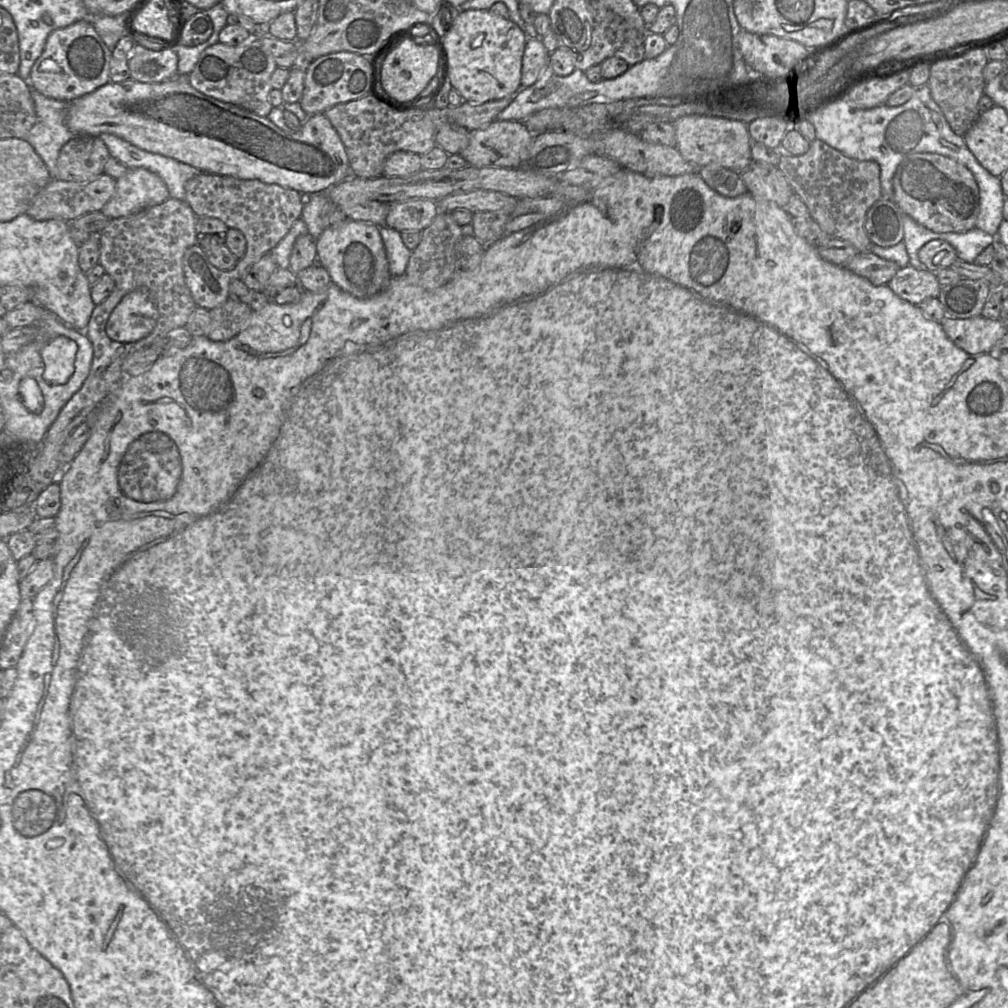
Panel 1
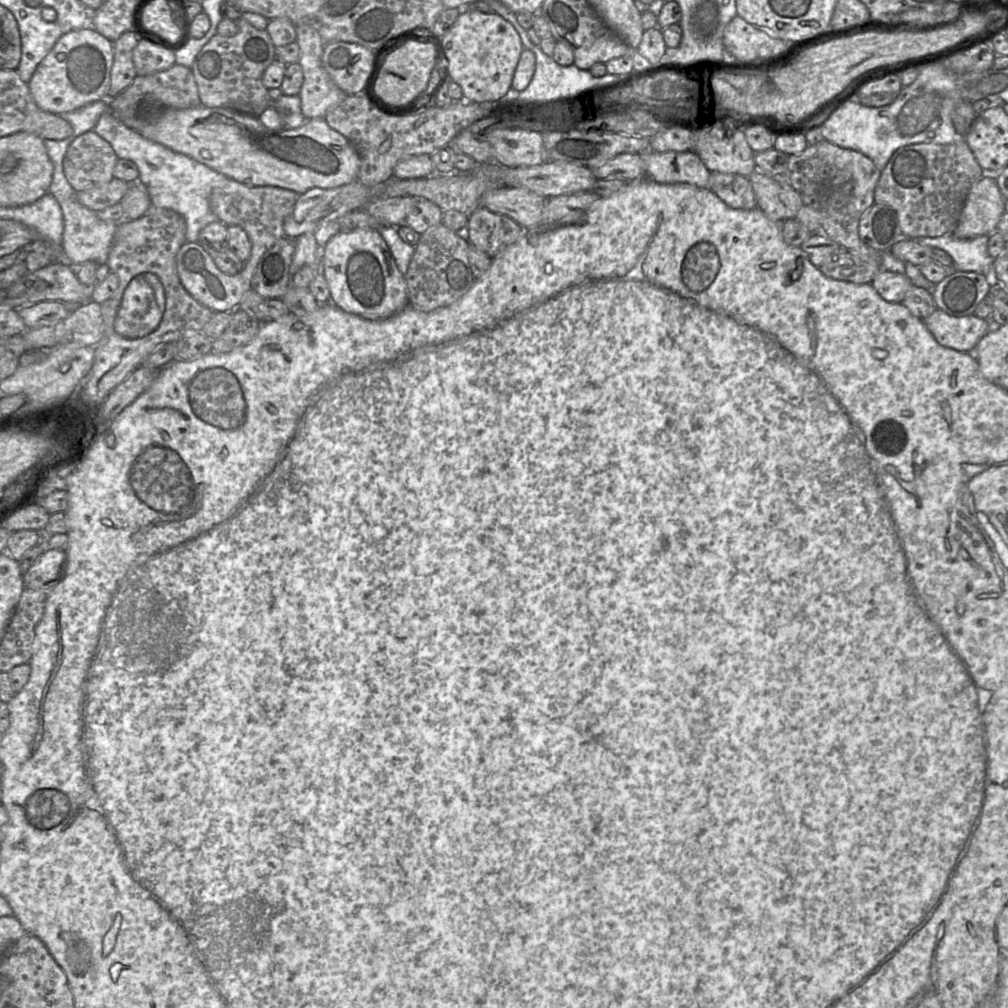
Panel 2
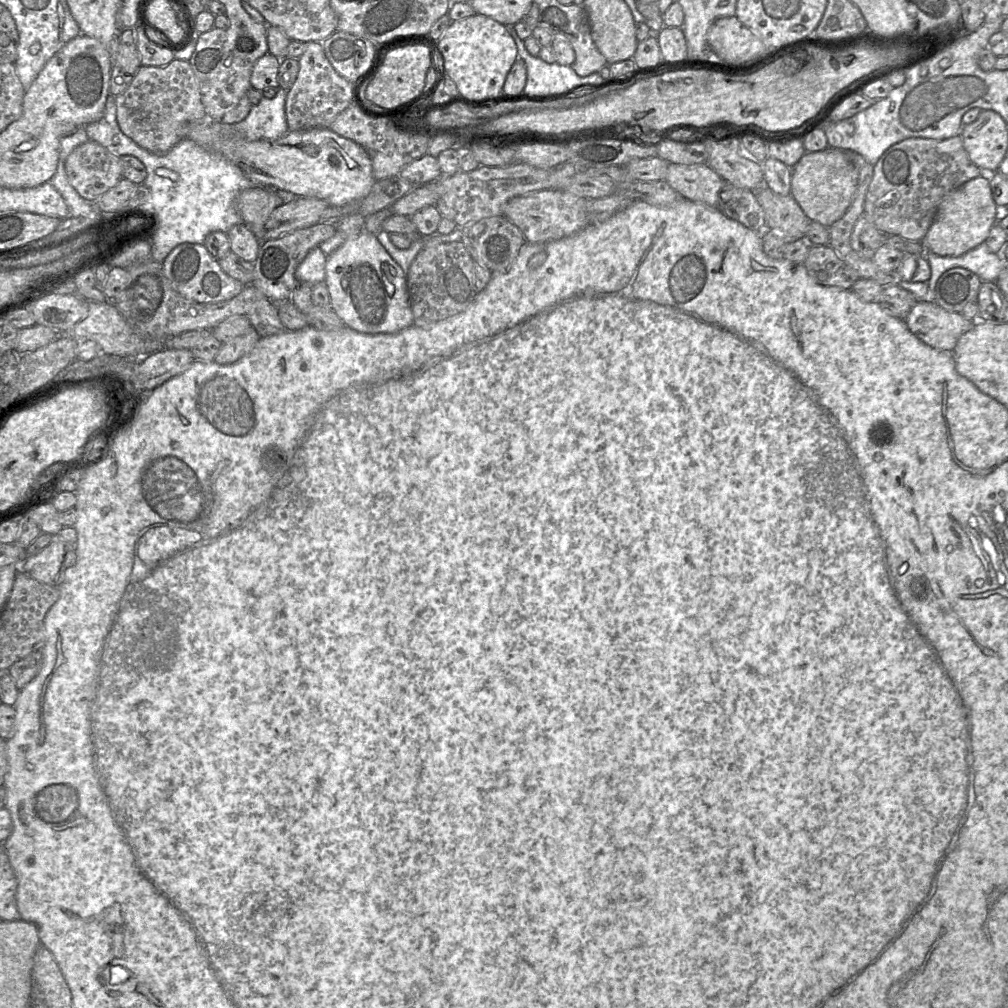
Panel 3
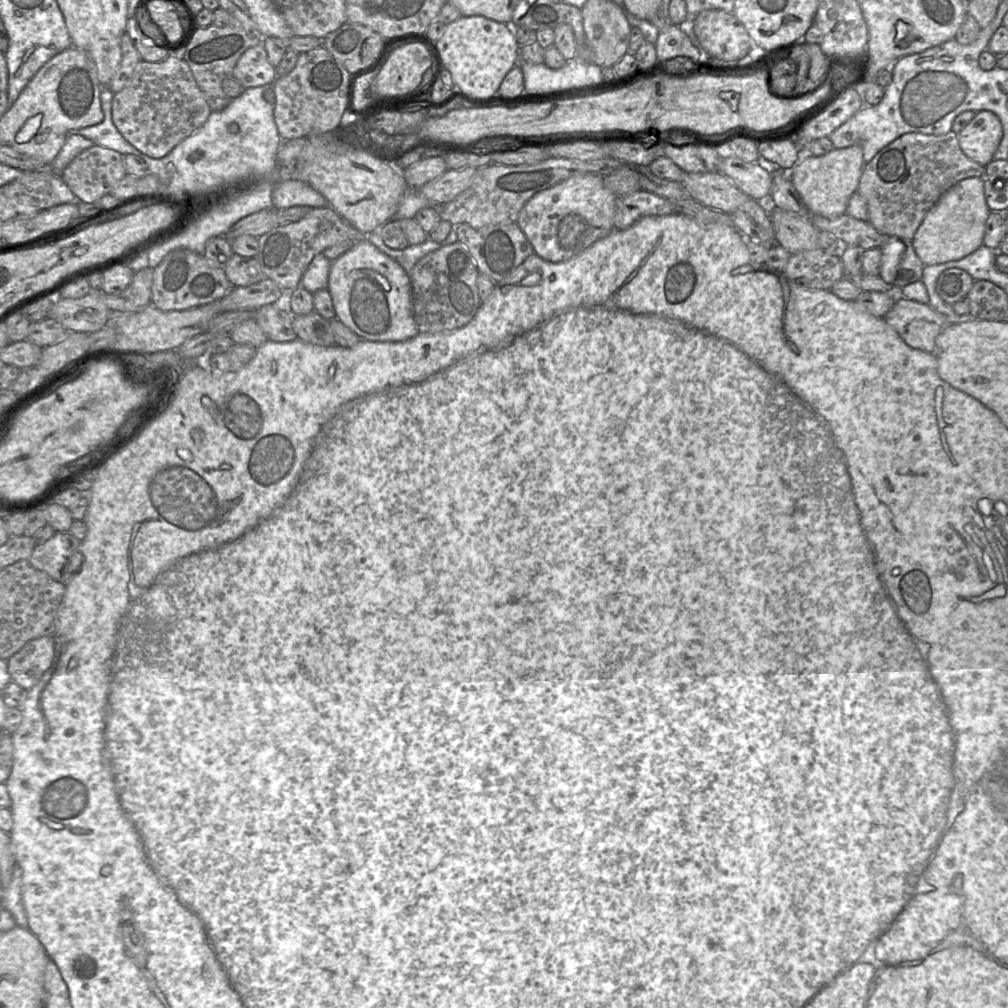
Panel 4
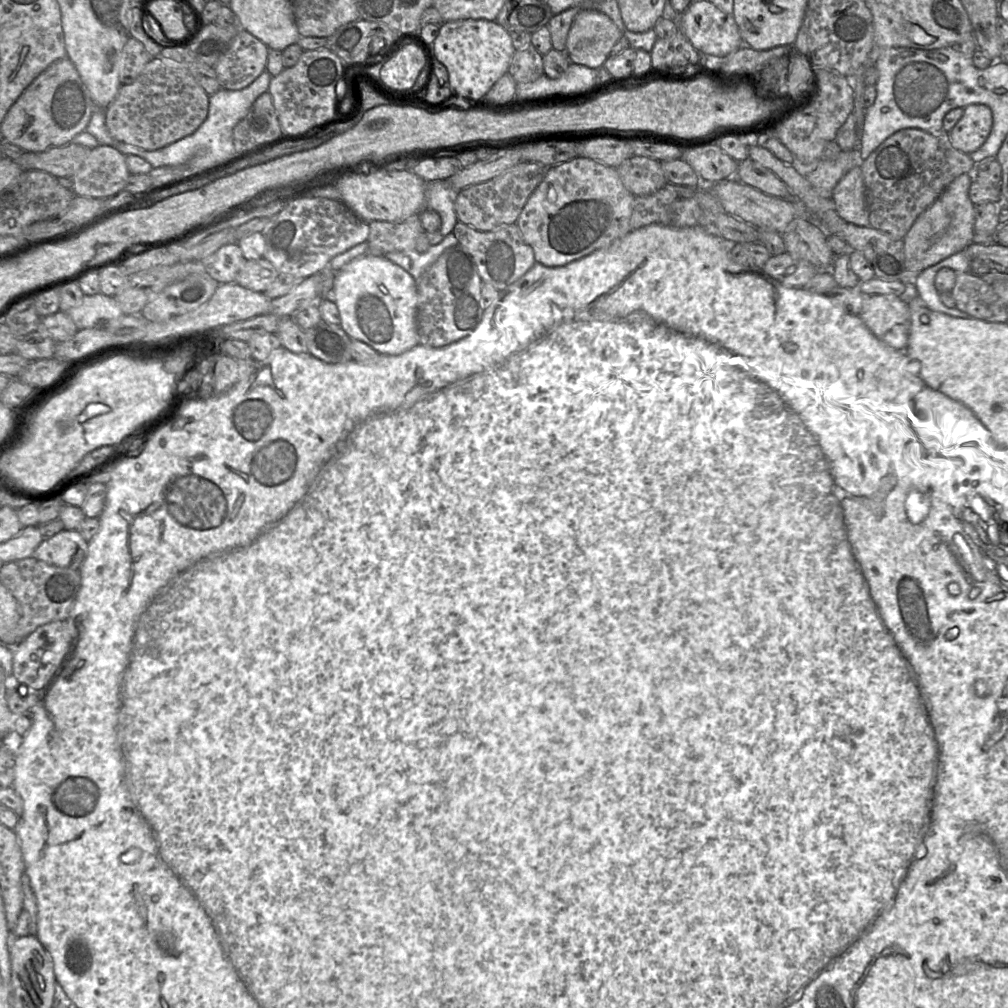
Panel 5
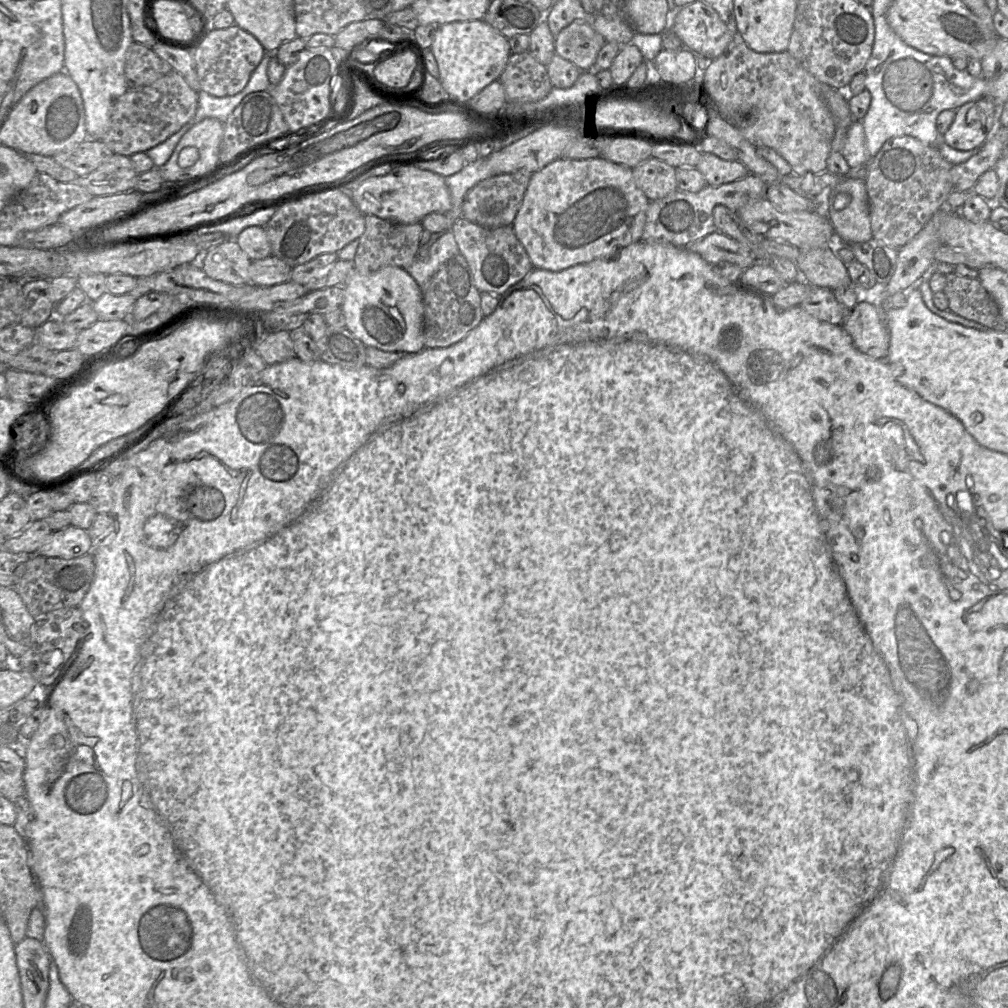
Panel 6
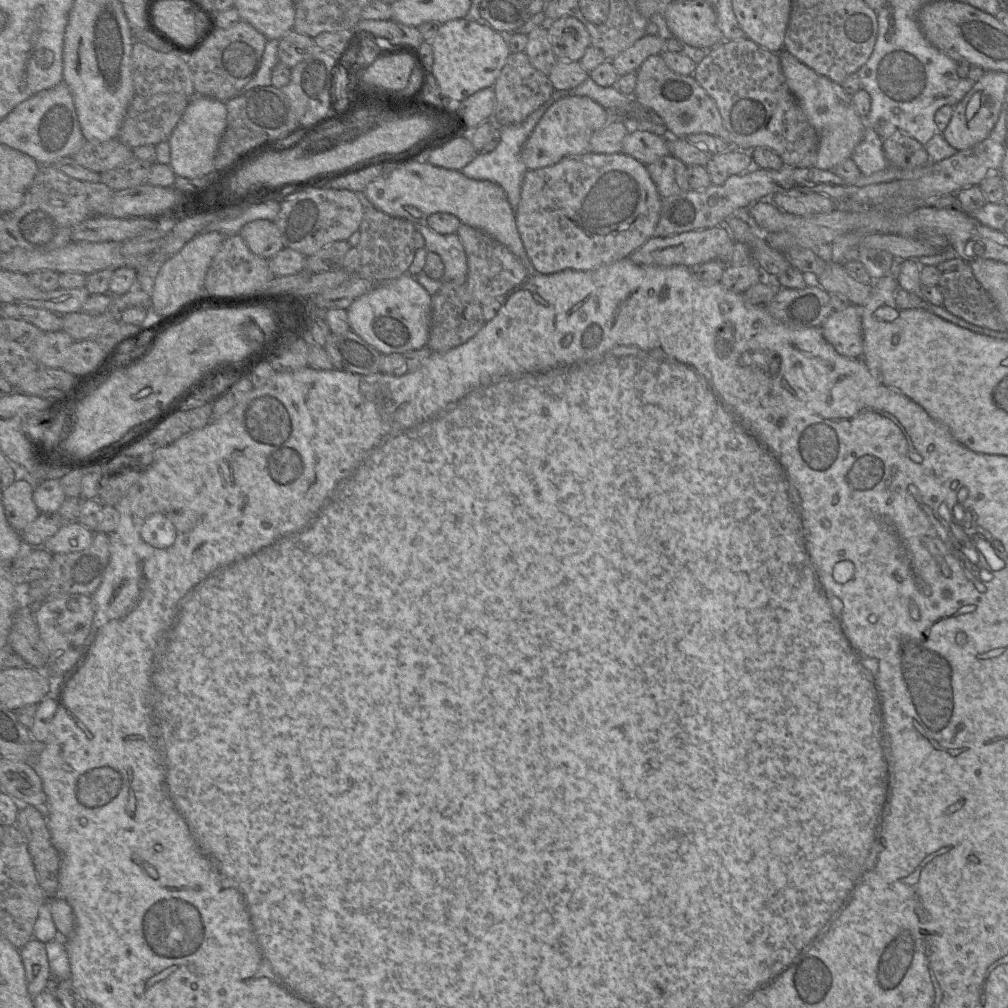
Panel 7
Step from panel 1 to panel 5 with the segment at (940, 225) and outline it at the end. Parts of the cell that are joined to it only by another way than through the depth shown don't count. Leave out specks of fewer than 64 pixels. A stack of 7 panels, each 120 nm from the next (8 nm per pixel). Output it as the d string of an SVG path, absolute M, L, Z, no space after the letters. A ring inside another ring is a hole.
M918 128L901 129L889 136L863 161L870 226L903 240L916 219L946 187L977 164L969 154L955 149L948 132L934 136Z

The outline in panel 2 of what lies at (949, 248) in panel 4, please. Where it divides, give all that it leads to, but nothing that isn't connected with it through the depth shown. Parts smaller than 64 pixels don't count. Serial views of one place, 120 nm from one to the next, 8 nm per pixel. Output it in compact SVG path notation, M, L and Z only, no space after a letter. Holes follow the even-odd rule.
M995 174L982 176L970 188L952 235L958 239L991 235L1006 212L1004 204L1005 199L999 191Z

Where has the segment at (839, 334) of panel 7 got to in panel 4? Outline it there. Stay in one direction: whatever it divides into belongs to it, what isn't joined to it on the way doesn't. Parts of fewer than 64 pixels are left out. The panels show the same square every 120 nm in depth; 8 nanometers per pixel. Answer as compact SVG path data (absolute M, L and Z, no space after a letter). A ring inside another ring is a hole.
M899 299L884 316L907 345L933 353L938 335L950 324L947 318L929 304Z

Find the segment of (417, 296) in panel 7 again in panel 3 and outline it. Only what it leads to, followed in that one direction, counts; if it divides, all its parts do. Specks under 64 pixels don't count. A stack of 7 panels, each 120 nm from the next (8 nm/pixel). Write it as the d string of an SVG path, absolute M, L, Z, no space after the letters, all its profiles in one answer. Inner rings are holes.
M362 231L327 256L325 284L331 308L345 326L365 334L394 334L413 325L406 275L375 234Z

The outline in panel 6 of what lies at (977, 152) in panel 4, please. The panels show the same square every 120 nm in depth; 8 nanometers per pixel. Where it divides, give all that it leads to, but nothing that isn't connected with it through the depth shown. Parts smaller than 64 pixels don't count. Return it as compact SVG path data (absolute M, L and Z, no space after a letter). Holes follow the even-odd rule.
M988 97L967 102L956 110L949 129L942 135L943 141L960 151L980 148L993 127L995 104Z

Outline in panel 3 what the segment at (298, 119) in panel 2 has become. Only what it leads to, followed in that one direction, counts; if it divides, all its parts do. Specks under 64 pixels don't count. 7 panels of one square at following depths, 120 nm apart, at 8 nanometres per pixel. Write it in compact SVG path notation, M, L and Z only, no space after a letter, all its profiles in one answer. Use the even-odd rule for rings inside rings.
M279 87L278 93L272 99L263 97L261 101L252 106L248 116L241 122L233 124L235 130L241 133L246 140L277 140L289 132L286 115L285 115L285 102L287 90Z

